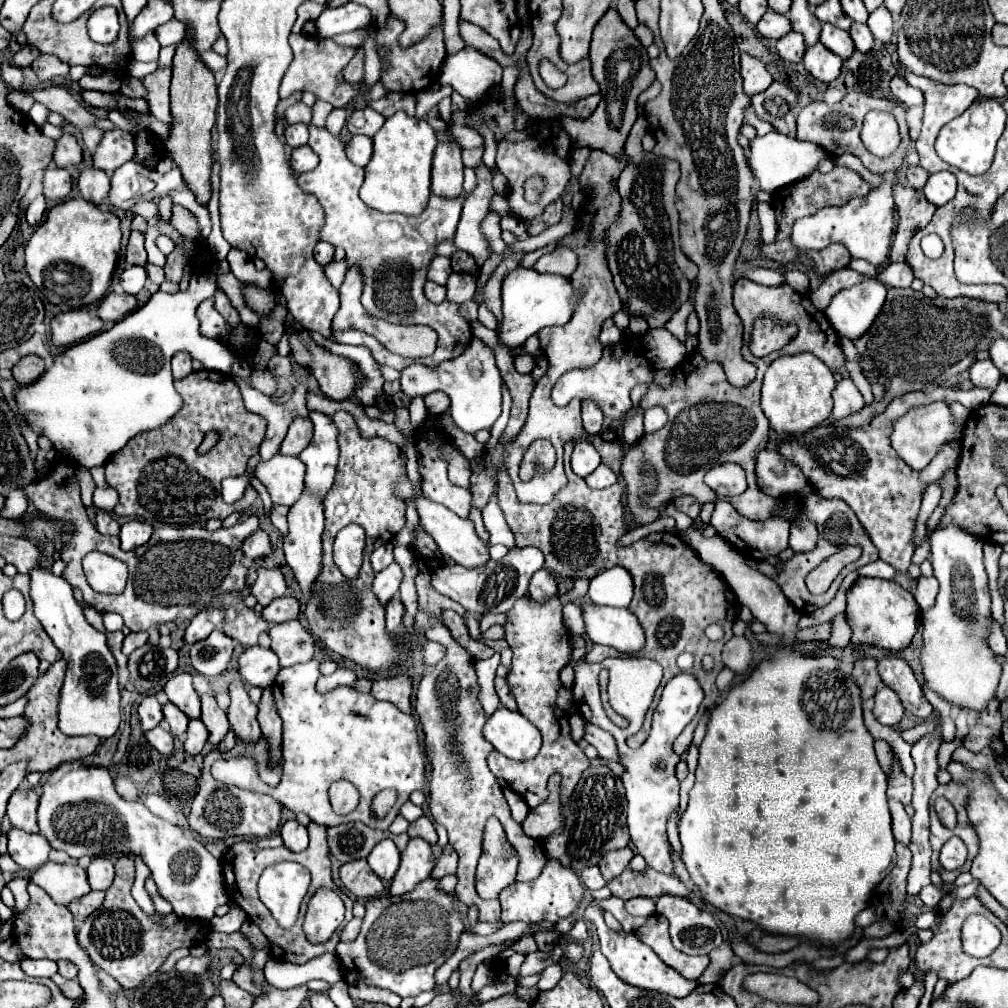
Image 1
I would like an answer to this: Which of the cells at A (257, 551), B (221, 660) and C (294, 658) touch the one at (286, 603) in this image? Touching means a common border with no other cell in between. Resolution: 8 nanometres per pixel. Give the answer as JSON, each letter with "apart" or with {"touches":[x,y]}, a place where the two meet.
{"A":"apart","B":"apart","C":{"touches":[283,622]}}

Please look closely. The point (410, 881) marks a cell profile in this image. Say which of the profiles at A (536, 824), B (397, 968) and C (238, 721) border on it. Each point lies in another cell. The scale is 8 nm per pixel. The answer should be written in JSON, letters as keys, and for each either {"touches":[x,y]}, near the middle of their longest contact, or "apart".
{"A":"apart","B":{"touches":[409,891]},"C":"apart"}

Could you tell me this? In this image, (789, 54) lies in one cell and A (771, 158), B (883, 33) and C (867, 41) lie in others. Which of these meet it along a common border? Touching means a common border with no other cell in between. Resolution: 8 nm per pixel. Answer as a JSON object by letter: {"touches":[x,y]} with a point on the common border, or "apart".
{"A":"apart","B":"apart","C":"apart"}

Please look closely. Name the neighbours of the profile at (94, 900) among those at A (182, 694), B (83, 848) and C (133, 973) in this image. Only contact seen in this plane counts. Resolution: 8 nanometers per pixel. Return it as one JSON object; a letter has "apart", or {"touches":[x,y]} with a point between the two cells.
{"A":"apart","B":"apart","C":{"touches":[96,908]}}

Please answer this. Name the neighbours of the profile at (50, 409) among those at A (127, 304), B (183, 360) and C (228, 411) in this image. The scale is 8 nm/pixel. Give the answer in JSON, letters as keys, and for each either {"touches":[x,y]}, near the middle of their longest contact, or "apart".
{"A":{"touches":[125,317]},"B":{"touches":[171,359]},"C":{"touches":[152,428]}}

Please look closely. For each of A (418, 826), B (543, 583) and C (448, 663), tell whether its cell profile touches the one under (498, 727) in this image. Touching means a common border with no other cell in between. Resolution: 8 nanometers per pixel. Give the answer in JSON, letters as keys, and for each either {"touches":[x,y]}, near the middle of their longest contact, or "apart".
{"A":"apart","B":"apart","C":{"touches":[485,737]}}

